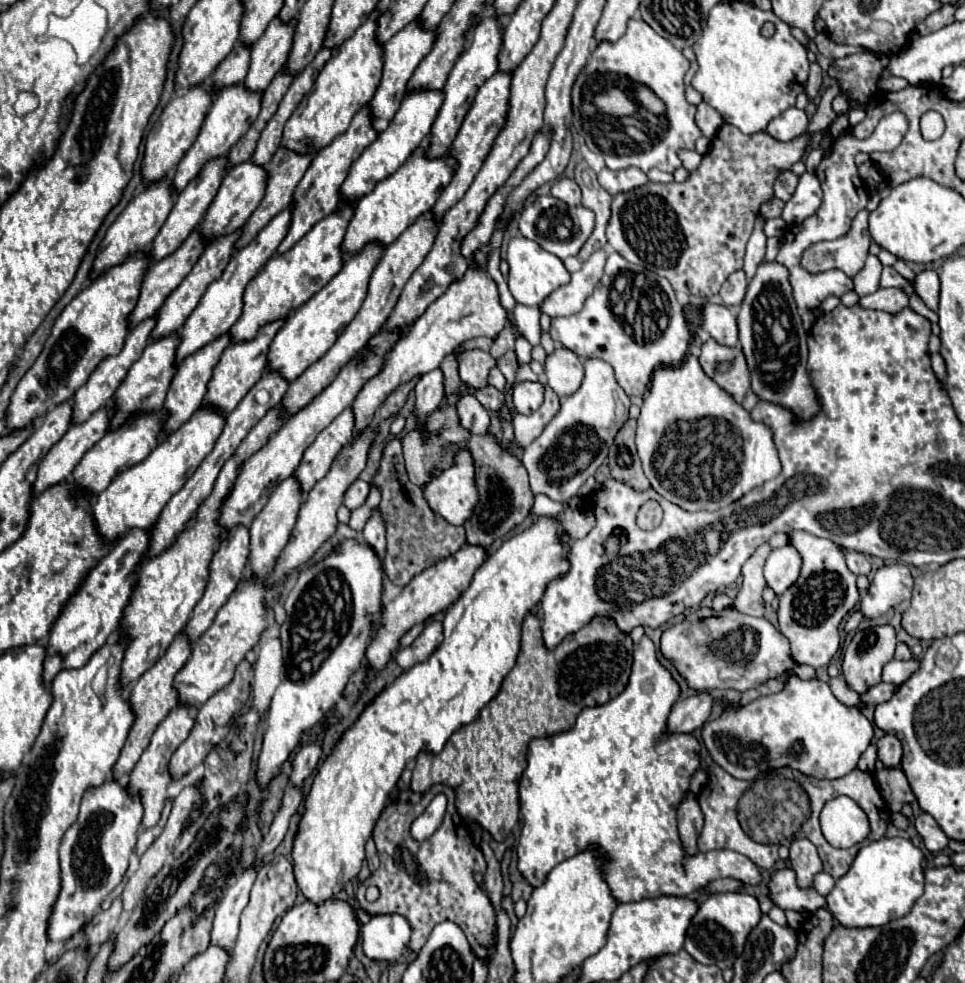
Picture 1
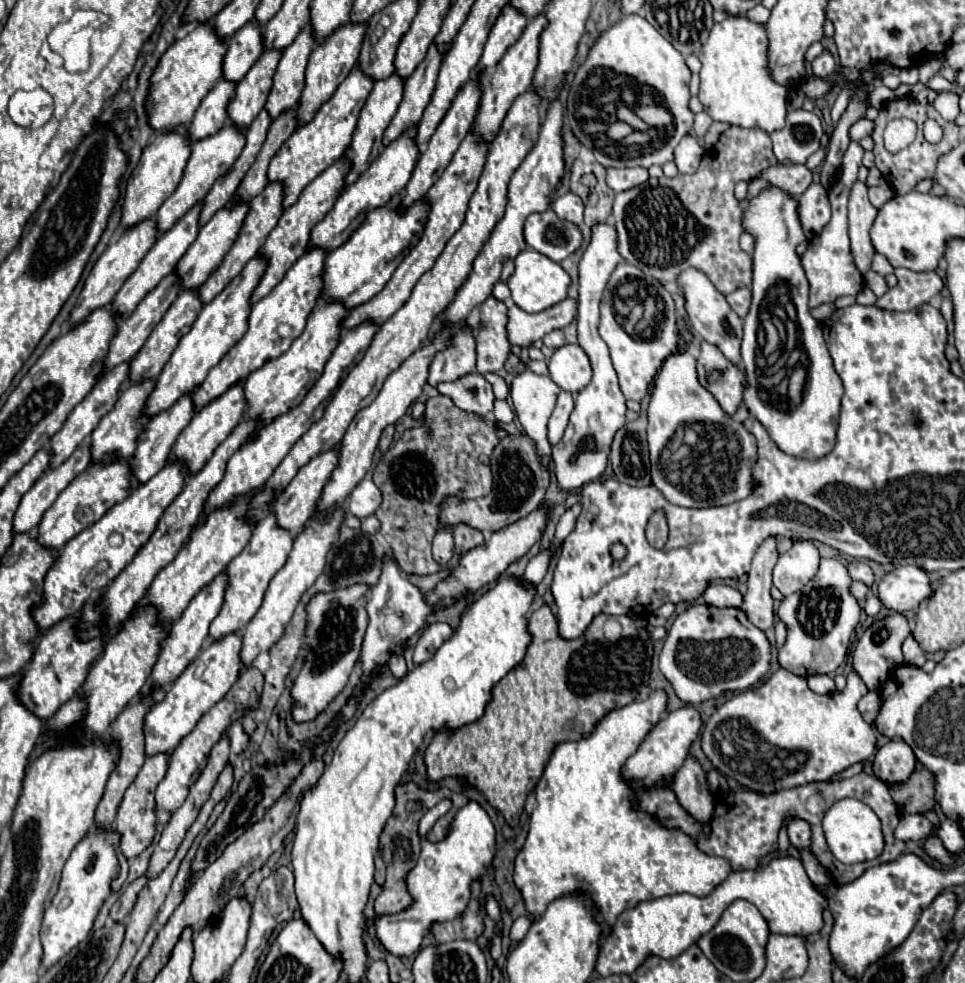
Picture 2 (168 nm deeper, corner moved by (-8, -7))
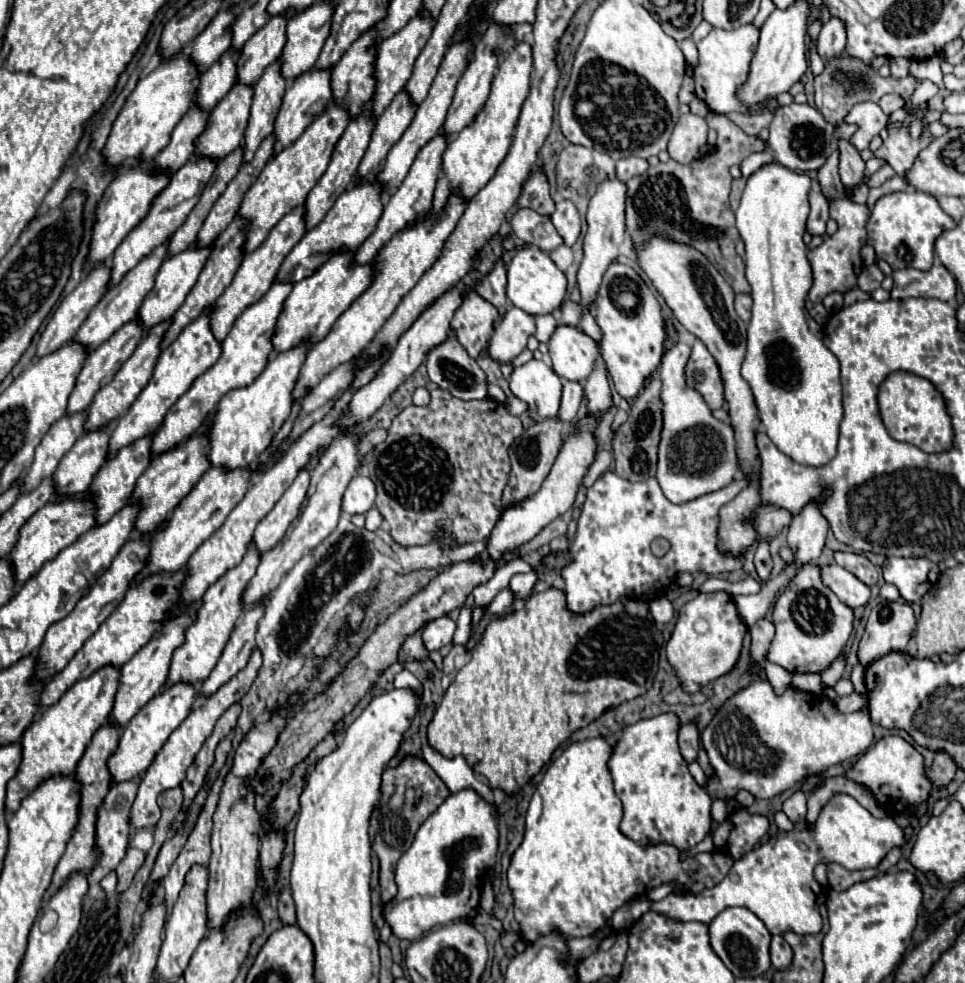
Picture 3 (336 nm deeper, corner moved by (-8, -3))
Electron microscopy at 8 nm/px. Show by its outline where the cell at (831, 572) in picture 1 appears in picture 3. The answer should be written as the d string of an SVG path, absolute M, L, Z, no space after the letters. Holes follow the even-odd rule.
M804 565L790 585L778 595L772 619L776 635L768 651L768 661L790 673L822 673L846 645L852 633L854 613L822 583L818 565Z

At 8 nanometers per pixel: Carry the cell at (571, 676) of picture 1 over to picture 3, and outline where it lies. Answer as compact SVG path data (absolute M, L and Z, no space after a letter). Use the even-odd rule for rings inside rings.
M548 587L546 591L534 593L524 603L522 609L512 611L512 613L508 613L504 617L492 619L488 623L480 643L474 645L474 649L472 649L472 659L456 673L456 679L448 685L442 701L438 703L436 713L434 713L434 717L432 717L430 725L428 725L428 743L436 751L440 751L444 757L448 757L448 759L454 759L454 757L462 755L466 759L466 763L472 767L474 773L482 773L488 779L488 785L492 789L500 787L506 793L514 793L524 783L528 783L528 779L534 775L534 771L540 771L544 767L544 763L552 757L554 749L562 741L566 741L576 729L580 729L580 727L588 725L590 721L598 719L606 709L618 707L624 701L630 701L630 699L634 699L638 695L644 695L652 687L652 681L654 681L654 677L658 673L658 657L660 657L660 647L662 645L664 645L662 631L656 627L656 621L650 615L648 601L644 601L642 597L622 597L620 601L616 601L612 605L596 605L596 609L592 613L578 615L578 613L572 613L566 607L564 591Z

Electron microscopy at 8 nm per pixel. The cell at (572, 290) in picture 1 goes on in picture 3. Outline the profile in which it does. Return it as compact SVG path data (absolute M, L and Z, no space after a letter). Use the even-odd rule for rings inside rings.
M514 307L504 315L500 325L494 329L494 335L488 343L488 355L500 365L512 365L512 361L526 347L528 337L534 335L534 329L534 317Z

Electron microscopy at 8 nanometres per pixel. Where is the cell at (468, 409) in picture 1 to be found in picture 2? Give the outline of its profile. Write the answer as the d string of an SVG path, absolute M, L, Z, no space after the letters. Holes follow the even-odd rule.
M480 373L464 375L452 383L440 383L438 391L454 401L456 407L468 413L486 417L492 411L494 393L490 383Z

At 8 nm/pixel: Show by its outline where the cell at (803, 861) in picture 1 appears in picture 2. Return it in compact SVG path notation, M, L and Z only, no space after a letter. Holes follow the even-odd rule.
M792 819L788 823L788 837L790 837L790 843L792 847L796 849L810 849L812 845L812 833L810 833L810 825L802 819Z

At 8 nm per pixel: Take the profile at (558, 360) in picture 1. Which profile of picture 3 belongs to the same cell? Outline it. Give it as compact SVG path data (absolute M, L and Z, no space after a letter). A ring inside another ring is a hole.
M560 325L552 333L548 341L550 357L552 357L552 369L562 377L570 381L586 381L592 373L592 365L596 363L598 349L592 337L586 333L580 333L578 327Z

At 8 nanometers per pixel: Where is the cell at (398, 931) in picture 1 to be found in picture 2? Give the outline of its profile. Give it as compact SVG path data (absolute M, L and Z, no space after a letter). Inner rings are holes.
M470 801L454 817L444 841L422 845L420 859L406 879L408 889L414 897L414 905L398 915L376 919L376 937L382 943L382 947L396 957L410 957L418 953L430 923L450 921L466 909L470 899L470 883L484 875L486 865L490 865L494 857L494 849L494 825L488 813L476 801Z

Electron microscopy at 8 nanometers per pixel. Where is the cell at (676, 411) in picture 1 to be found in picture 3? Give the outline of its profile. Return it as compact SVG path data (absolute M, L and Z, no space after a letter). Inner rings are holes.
M676 343L662 359L662 411L664 429L658 449L656 479L672 503L686 503L732 483L738 473L734 431L728 423L712 417L712 411L694 389L686 387L684 367L690 357L686 343Z

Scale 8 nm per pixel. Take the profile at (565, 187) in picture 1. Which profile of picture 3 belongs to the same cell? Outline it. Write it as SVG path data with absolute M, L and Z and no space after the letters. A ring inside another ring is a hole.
M558 199L556 211L552 215L552 223L560 233L560 237L564 239L564 245L568 247L572 247L580 237L580 215L578 209L572 205L572 201Z

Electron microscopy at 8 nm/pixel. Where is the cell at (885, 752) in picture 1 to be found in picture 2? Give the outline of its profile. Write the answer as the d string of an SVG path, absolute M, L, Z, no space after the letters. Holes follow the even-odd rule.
M902 739L886 743L876 753L874 775L890 785L906 781L914 769L916 769L916 757Z

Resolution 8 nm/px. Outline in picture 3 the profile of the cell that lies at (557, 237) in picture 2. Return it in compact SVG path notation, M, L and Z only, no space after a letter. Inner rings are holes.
M518 209L510 217L510 227L512 235L530 245L540 247L546 253L562 245L562 237L556 233L550 217L538 215L534 209Z

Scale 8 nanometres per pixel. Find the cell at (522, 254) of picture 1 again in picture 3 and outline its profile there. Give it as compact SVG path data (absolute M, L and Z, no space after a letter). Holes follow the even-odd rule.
M526 247L514 255L508 265L508 287L506 297L524 313L528 315L546 315L560 307L566 295L566 277L548 257L548 253L540 251L538 247Z

